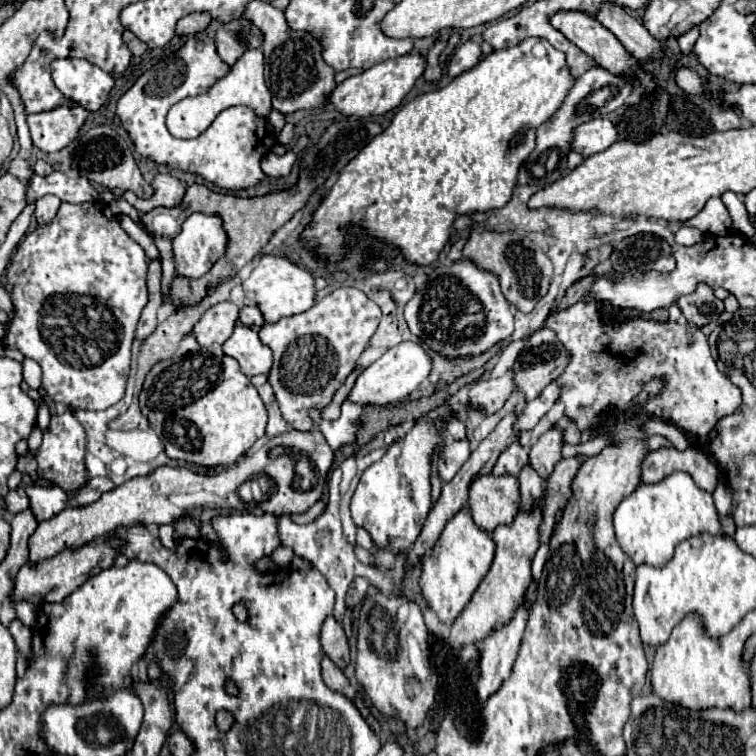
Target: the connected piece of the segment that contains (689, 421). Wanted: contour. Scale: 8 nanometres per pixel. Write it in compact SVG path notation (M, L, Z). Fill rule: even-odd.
M588 296L580 298L576 304L564 310L552 310L546 320L546 326L556 332L556 338L564 344L566 354L568 354L568 366L556 380L560 386L558 402L564 404L564 414L570 420L574 420L574 424L580 430L600 432L606 424L604 412L608 408L616 408L620 412L630 414L636 406L634 398L640 394L644 384L648 384L654 378L660 378L664 386L656 396L650 396L646 400L644 414L652 418L660 418L668 424L674 424L684 434L700 438L700 440L708 436L708 432L716 426L716 422L722 416L732 414L742 404L740 390L732 382L728 382L728 378L718 370L710 354L708 338L702 334L700 328L676 324L670 320L658 322L658 320L648 320L648 318L634 318L622 324L604 324L600 320L598 302L588 302Z

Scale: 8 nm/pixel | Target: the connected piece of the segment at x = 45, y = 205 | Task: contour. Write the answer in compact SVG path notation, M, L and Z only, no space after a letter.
M52 194L38 198L38 202L36 202L36 222L38 222L38 226L52 222L52 218L58 212L58 206L60 206L60 198L56 198Z

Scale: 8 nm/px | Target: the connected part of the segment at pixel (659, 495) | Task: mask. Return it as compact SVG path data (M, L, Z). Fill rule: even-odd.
M674 472L656 484L640 484L616 508L614 530L620 548L636 566L648 564L656 568L664 566L674 556L674 548L680 542L702 532L722 532L712 494L700 490L686 472Z

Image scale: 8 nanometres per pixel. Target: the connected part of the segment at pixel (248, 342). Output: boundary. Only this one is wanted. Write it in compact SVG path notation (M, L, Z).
M238 324L234 328L234 334L224 342L222 348L224 348L224 354L238 360L240 370L248 378L256 374L268 376L272 368L272 350L266 344L262 344L254 328Z

